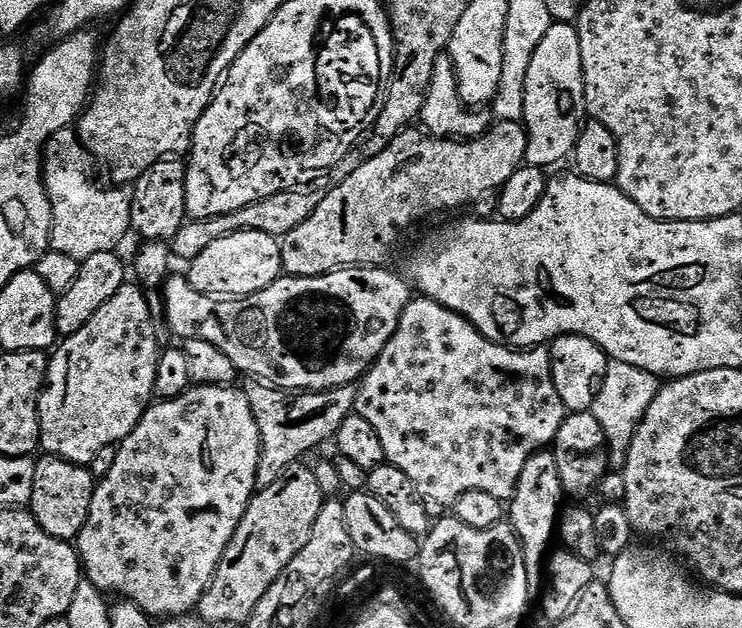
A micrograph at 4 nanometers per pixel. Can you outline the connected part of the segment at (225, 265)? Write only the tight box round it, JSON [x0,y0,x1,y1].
[187,232,280,298]

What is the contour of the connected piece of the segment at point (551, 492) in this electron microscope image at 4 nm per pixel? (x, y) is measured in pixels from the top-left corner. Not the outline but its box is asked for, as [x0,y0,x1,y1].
[506,451,566,578]

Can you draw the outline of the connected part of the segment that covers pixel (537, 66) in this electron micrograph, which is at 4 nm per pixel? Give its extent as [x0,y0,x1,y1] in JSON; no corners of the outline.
[523,22,586,169]

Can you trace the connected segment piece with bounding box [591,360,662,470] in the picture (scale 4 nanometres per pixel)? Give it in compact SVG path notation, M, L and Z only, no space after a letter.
M612 360L606 370L606 378L602 382L602 390L598 390L598 398L594 402L591 413L598 418L598 426L608 439L610 464L613 469L622 470L626 466L626 458L630 444L646 410L650 410L650 402L660 393L661 377L653 372L642 370L638 366L630 366L626 362Z

